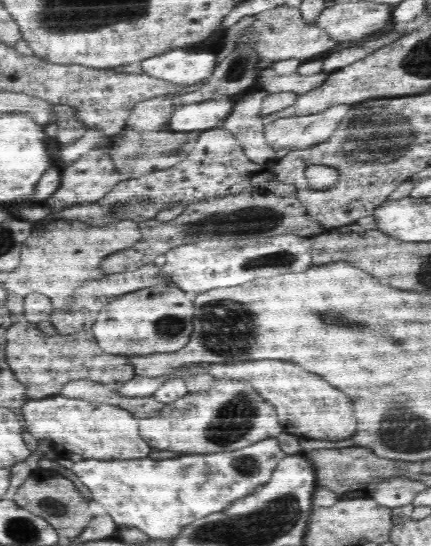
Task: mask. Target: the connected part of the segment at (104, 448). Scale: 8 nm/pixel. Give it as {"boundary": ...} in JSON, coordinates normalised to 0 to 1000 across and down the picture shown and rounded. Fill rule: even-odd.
{"boundary":[[[128,725],[130,729],[67,731],[51,742],[51,758],[60,771],[60,789],[88,808],[118,808],[132,832],[153,832],[142,837],[176,848],[197,841],[274,844],[343,835],[348,821],[325,802],[320,769],[302,755],[188,729]]]}

